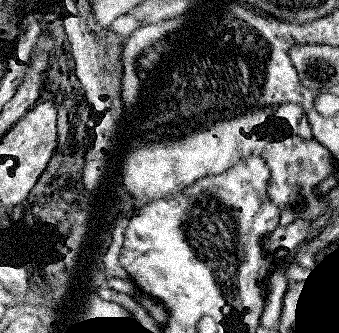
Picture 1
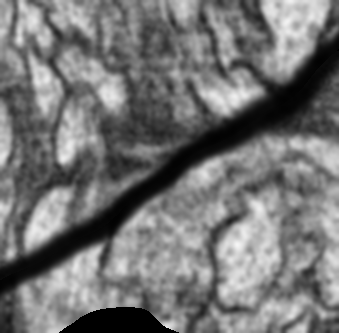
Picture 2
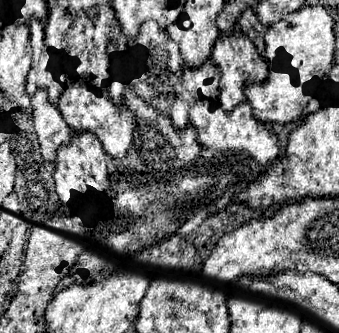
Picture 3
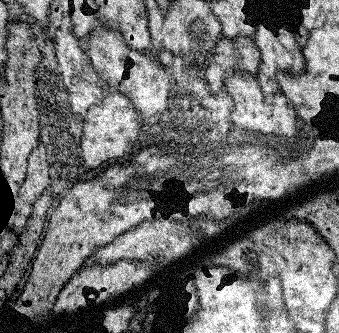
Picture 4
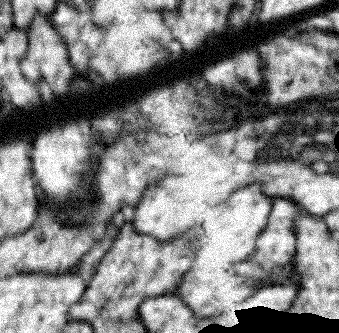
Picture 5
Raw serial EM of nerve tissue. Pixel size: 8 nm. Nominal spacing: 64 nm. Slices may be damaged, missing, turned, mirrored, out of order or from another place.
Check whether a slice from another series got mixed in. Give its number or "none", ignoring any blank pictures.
1

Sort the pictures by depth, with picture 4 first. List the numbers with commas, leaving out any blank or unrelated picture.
4, 3, 2, 5

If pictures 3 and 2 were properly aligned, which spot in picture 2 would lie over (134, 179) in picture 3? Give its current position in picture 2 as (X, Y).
(125, 127)

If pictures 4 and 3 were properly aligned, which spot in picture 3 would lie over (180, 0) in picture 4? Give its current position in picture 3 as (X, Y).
(135, 27)

